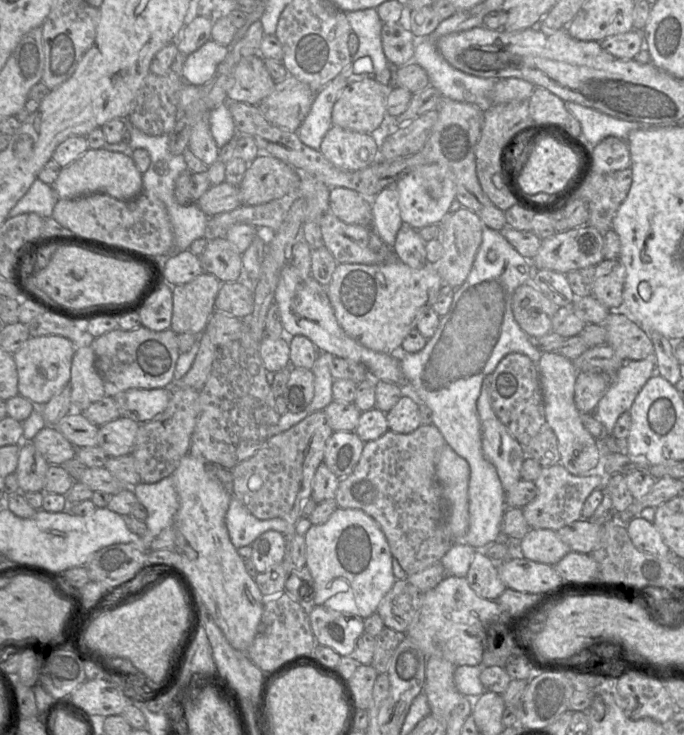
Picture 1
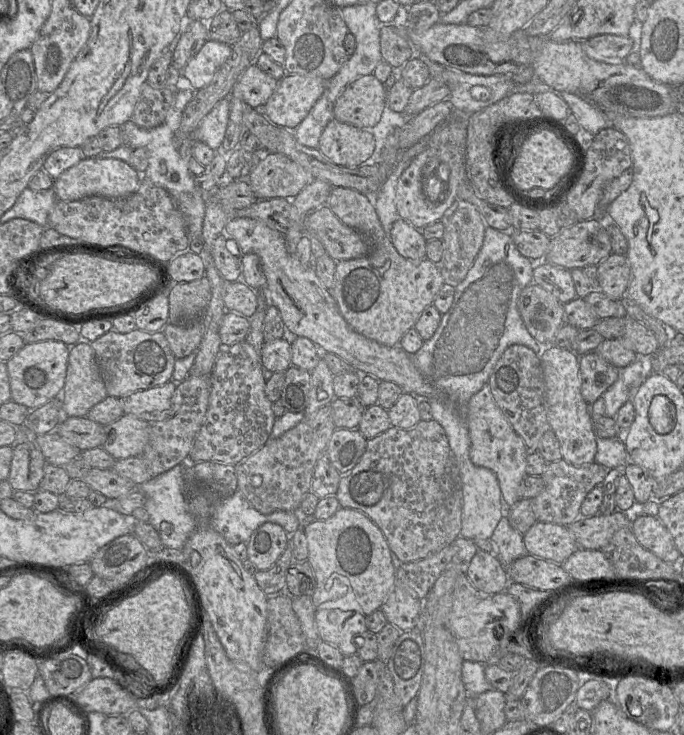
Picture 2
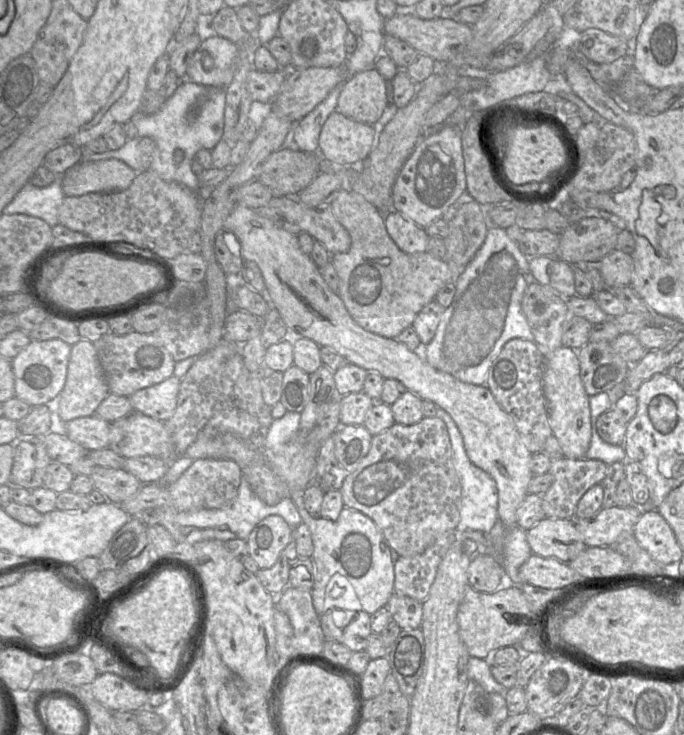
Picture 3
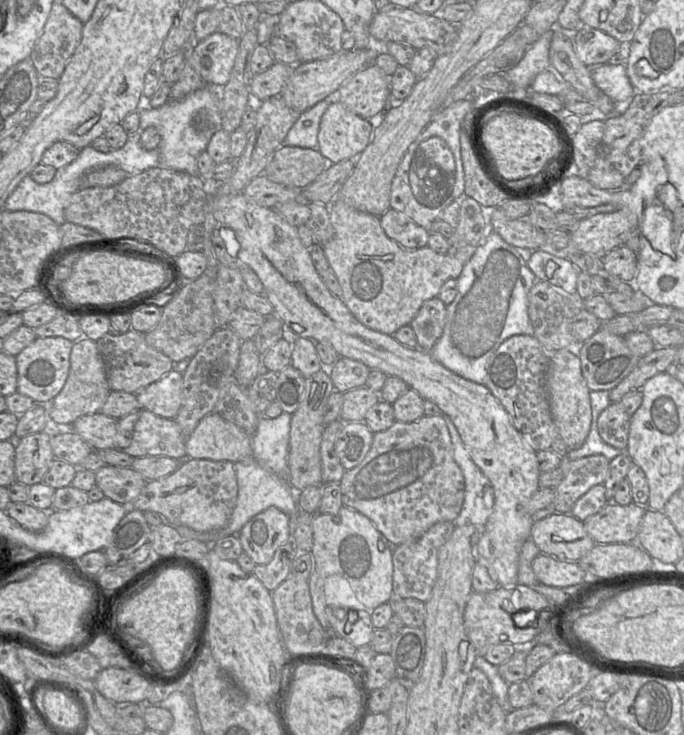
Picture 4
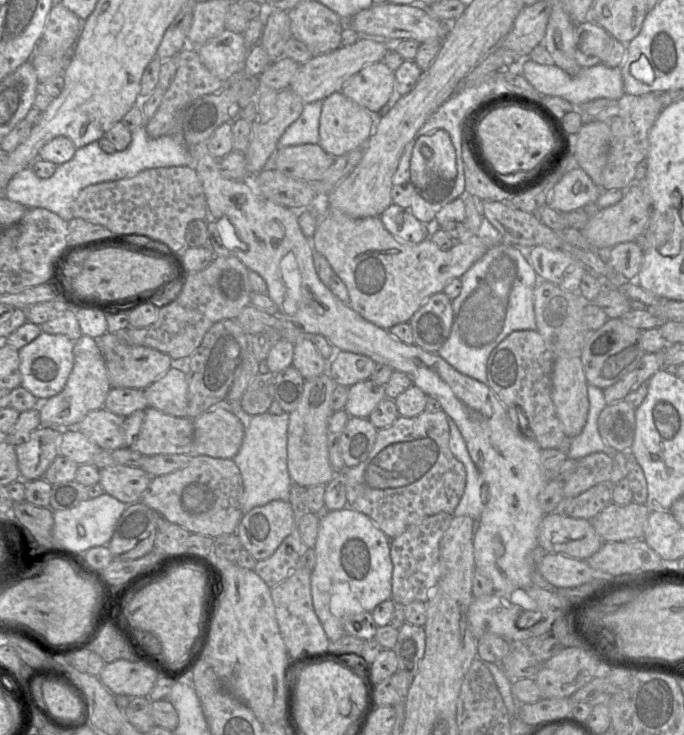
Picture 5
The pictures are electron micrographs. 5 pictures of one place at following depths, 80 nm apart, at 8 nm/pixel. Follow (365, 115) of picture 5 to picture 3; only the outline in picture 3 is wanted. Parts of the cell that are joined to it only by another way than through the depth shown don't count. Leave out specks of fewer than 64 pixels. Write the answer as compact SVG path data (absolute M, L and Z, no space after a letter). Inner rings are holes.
M335 110L322 126L318 143L326 160L340 166L358 166L375 147L374 128Z

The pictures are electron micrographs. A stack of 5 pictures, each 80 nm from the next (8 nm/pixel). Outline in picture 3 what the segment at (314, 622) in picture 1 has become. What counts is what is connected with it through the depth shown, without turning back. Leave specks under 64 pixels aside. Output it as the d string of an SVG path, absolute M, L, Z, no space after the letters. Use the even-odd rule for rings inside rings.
M338 608L328 609L320 616L325 639L341 643L352 652L365 650L367 639L372 633L371 615L361 610L346 622L344 618L345 612Z

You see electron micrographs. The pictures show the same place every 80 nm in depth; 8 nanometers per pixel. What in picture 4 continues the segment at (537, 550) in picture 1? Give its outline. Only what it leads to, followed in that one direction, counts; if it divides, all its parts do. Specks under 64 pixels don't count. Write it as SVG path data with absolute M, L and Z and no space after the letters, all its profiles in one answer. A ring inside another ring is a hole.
M556 512L534 522L530 538L542 554L547 554L560 560L570 562L578 562L596 544L585 530L584 523L570 513Z

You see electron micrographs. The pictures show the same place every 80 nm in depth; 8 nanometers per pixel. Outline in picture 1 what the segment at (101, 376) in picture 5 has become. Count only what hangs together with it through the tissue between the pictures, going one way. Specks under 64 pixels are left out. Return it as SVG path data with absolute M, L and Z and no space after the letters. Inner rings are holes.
M90 346L76 348L74 351L69 388L70 413L82 413L92 403L105 397L103 382L94 366L94 354Z

